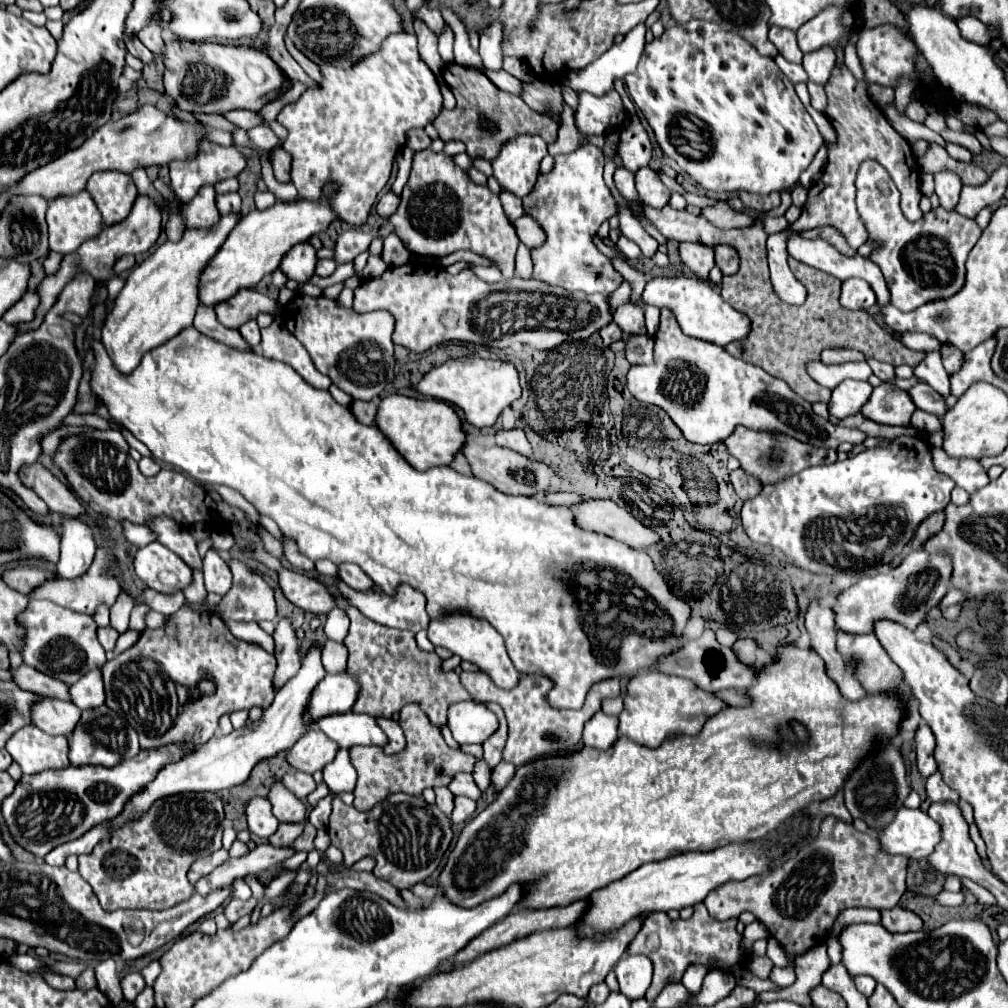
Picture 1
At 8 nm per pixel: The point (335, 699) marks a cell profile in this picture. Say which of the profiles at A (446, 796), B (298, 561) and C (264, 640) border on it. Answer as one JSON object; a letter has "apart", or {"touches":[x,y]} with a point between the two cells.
{"A":"apart","B":"apart","C":"apart"}

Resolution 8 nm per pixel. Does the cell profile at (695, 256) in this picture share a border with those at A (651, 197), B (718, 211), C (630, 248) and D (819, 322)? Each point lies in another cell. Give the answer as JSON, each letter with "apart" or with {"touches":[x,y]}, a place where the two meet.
{"A":"apart","B":"apart","C":"apart","D":{"touches":[697,243]}}

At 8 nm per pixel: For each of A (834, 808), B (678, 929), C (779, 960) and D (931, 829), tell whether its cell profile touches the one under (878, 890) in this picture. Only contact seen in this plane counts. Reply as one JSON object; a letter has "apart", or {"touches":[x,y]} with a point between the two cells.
{"A":{"touches":[838,818]},"B":{"touches":[713,917]},"C":{"touches":[781,948]},"D":{"touches":[887,852]}}

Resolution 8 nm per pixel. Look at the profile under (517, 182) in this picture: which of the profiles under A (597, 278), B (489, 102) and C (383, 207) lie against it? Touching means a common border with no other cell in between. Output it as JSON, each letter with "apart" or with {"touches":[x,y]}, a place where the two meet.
{"A":{"touches":[532,187]},"B":{"touches":[517,137]},"C":"apart"}

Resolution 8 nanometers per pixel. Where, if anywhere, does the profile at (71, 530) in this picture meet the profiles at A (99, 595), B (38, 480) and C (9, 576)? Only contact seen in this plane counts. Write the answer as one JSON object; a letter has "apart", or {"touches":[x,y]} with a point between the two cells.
{"A":{"touches":[87,568]},"B":{"touches":[72,517]},"C":{"touches":[57,573]}}

